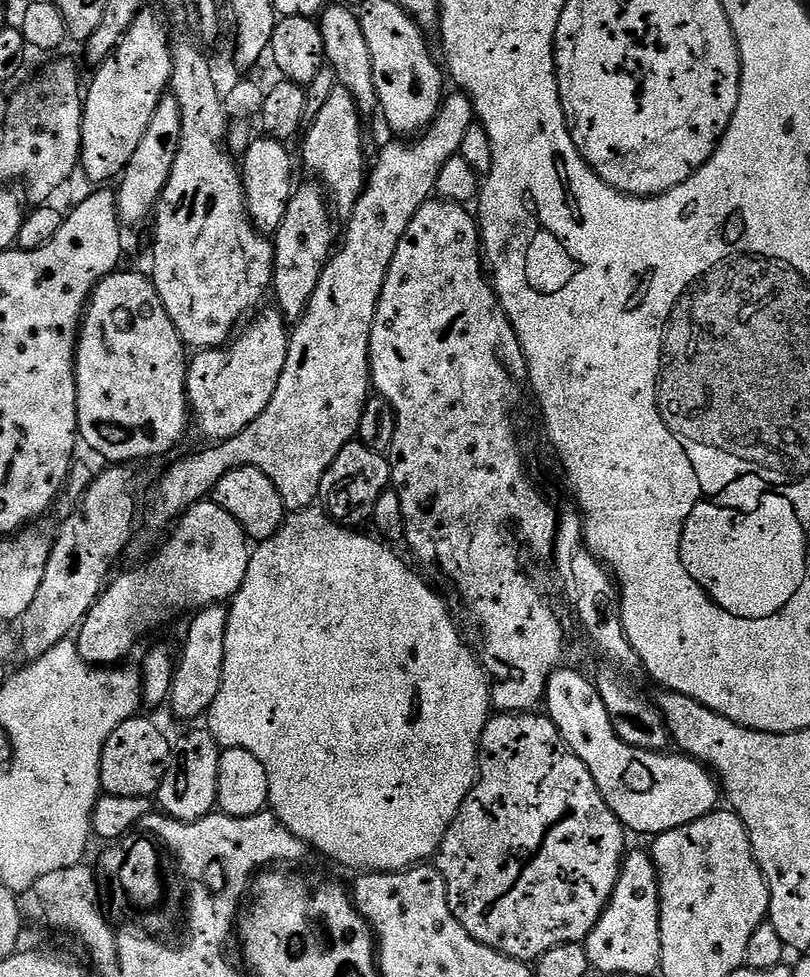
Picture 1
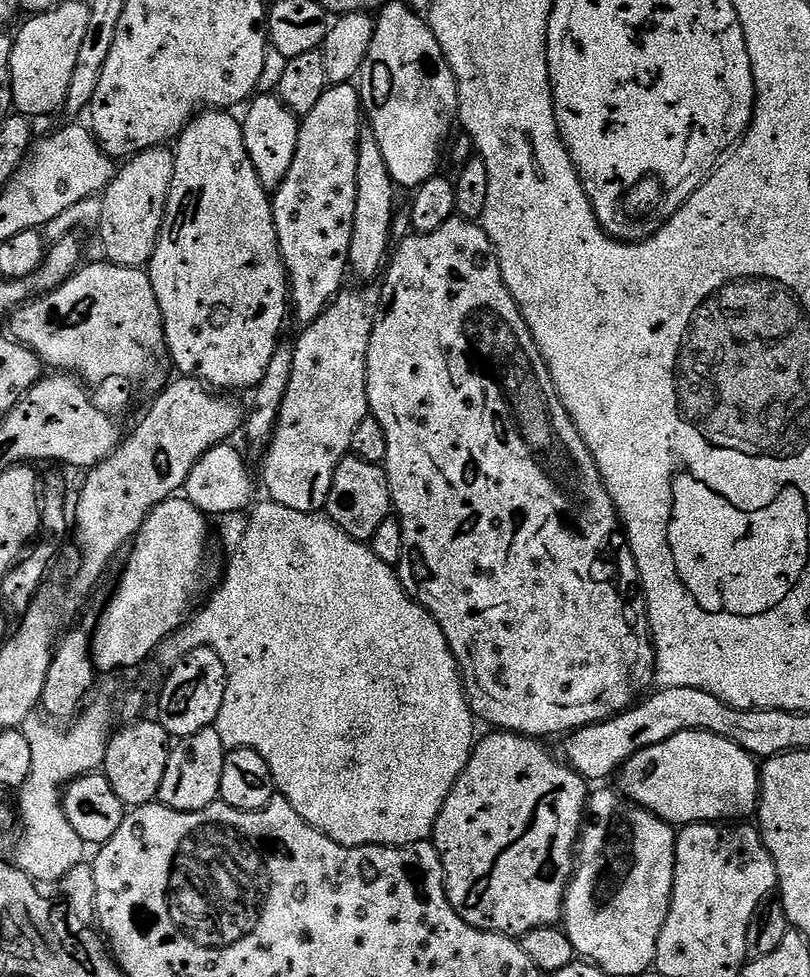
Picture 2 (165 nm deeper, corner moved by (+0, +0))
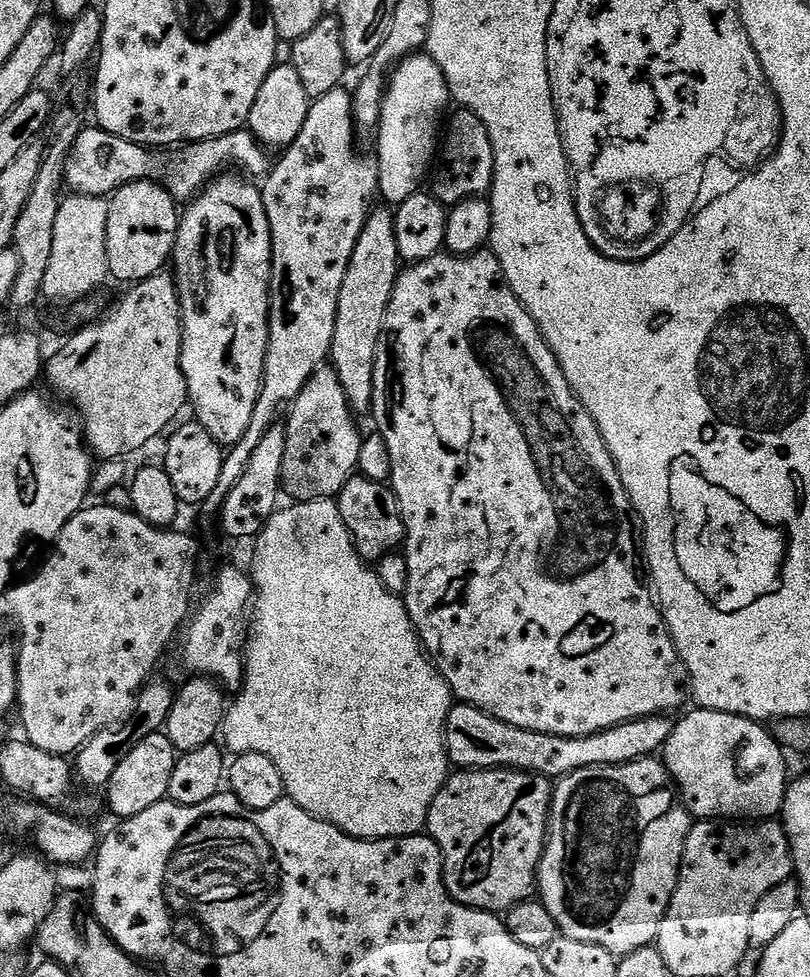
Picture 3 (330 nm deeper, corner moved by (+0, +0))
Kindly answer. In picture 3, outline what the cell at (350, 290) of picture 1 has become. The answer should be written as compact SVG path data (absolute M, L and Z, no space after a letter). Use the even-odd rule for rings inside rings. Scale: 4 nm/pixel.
M330 366L319 368L302 386L286 416L286 458L282 458L280 487L285 497L296 502L305 500L331 500L339 496L346 482L357 471L358 450L362 432L356 429L357 417L348 405L346 392L338 382L338 374Z

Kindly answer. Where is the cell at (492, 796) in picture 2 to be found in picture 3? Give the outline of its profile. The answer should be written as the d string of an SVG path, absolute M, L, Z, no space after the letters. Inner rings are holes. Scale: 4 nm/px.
M486 768L483 770L460 770L449 775L442 786L438 798L430 806L430 814L426 825L427 835L440 848L440 857L444 860L444 885L448 895L467 908L477 908L483 912L503 914L516 904L529 899L538 884L540 860L544 857L544 841L548 839L548 812L552 808L552 790L554 784L547 776L535 776L533 772L515 772L512 768Z

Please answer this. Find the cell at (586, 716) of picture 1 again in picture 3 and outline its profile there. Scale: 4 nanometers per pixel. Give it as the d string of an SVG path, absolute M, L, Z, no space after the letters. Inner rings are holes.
M696 708L689 716L677 719L662 749L664 765L678 789L679 799L689 816L700 822L763 822L779 817L790 783L784 756L785 749L761 721L709 708Z

